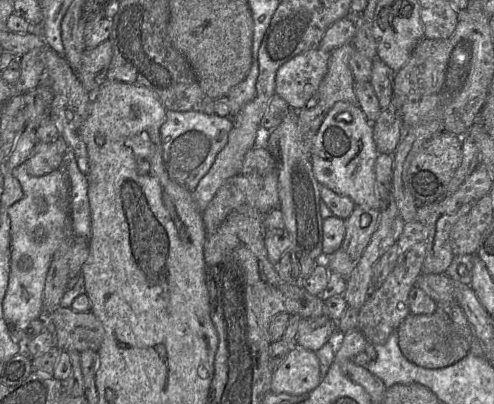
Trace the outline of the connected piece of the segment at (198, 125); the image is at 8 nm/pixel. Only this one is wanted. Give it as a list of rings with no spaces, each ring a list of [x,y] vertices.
[[[166,110],[166,121],[160,128],[160,136],[162,158],[170,179],[192,192],[227,144],[232,127],[232,117],[208,115],[198,111]]]

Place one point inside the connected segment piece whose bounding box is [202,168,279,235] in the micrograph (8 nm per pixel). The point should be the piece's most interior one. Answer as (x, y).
(258, 191)

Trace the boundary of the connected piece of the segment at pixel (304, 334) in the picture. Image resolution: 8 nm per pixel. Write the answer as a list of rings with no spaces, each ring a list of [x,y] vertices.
[[[329,316],[301,319],[297,330],[297,344],[316,352],[337,331],[337,323]]]

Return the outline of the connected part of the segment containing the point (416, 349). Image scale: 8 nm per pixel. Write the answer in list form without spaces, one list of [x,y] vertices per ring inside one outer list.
[[[410,313],[397,329],[398,343],[402,354],[412,363],[438,369],[450,366],[470,353],[470,343],[457,333],[441,316],[433,314]]]

